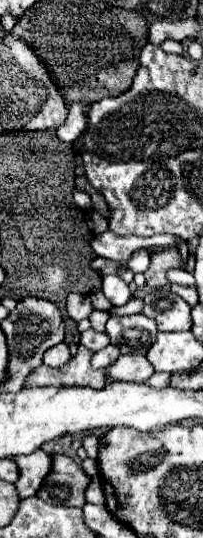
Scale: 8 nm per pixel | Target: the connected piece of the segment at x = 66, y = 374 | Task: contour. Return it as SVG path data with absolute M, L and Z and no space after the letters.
M80 345L77 355L69 359L67 365L59 369L51 369L47 365L37 367L29 377L27 385L87 385L101 389L107 383L107 371L105 369L93 369L91 367L91 355L94 353L84 346Z

